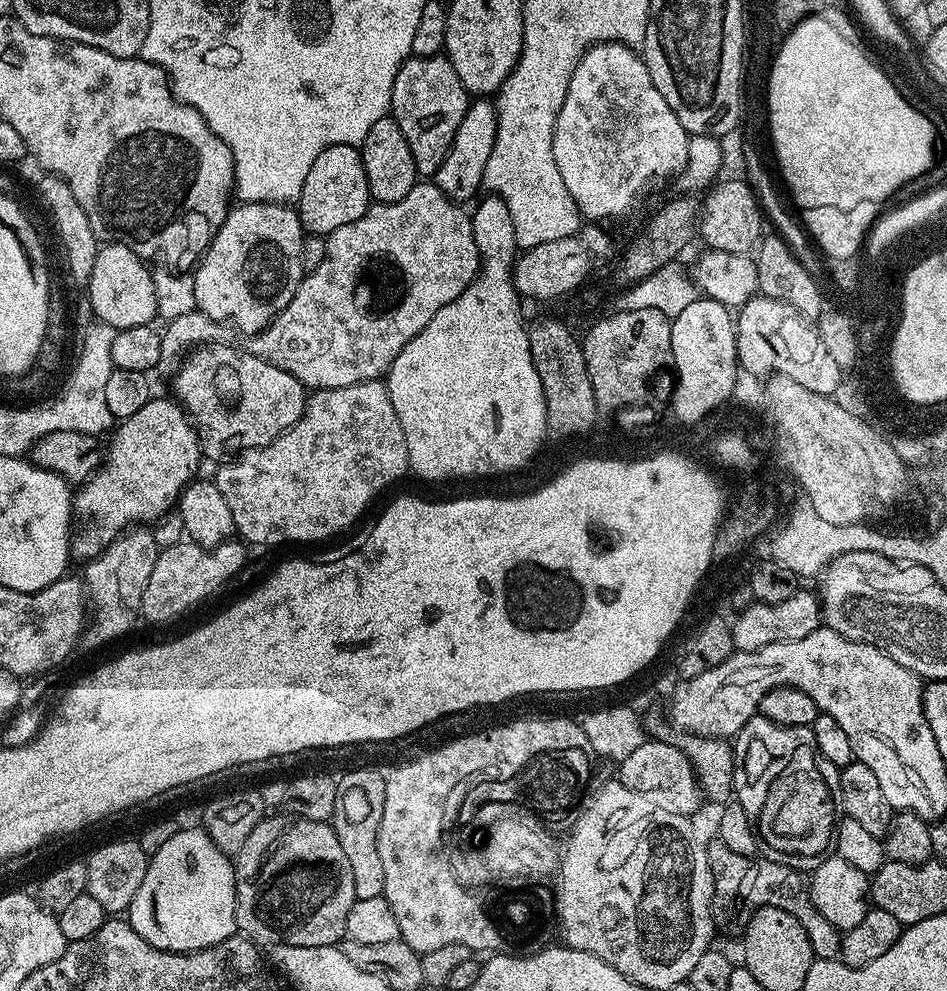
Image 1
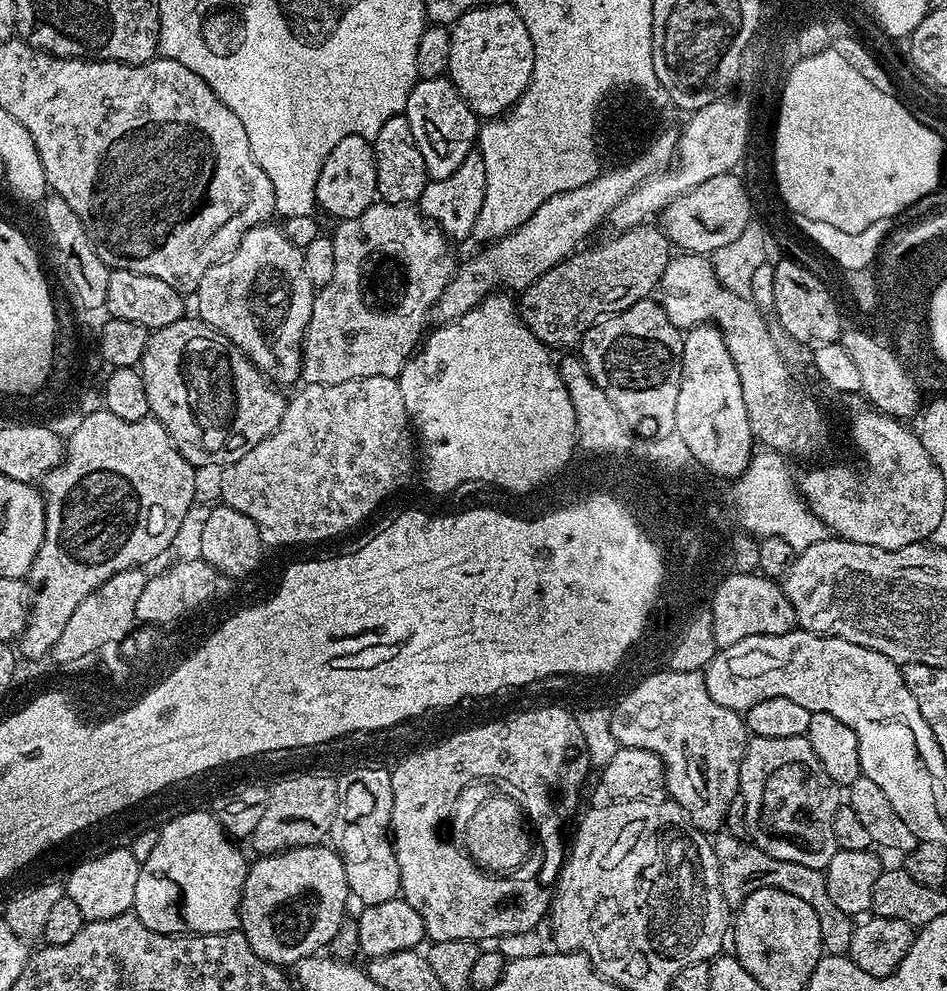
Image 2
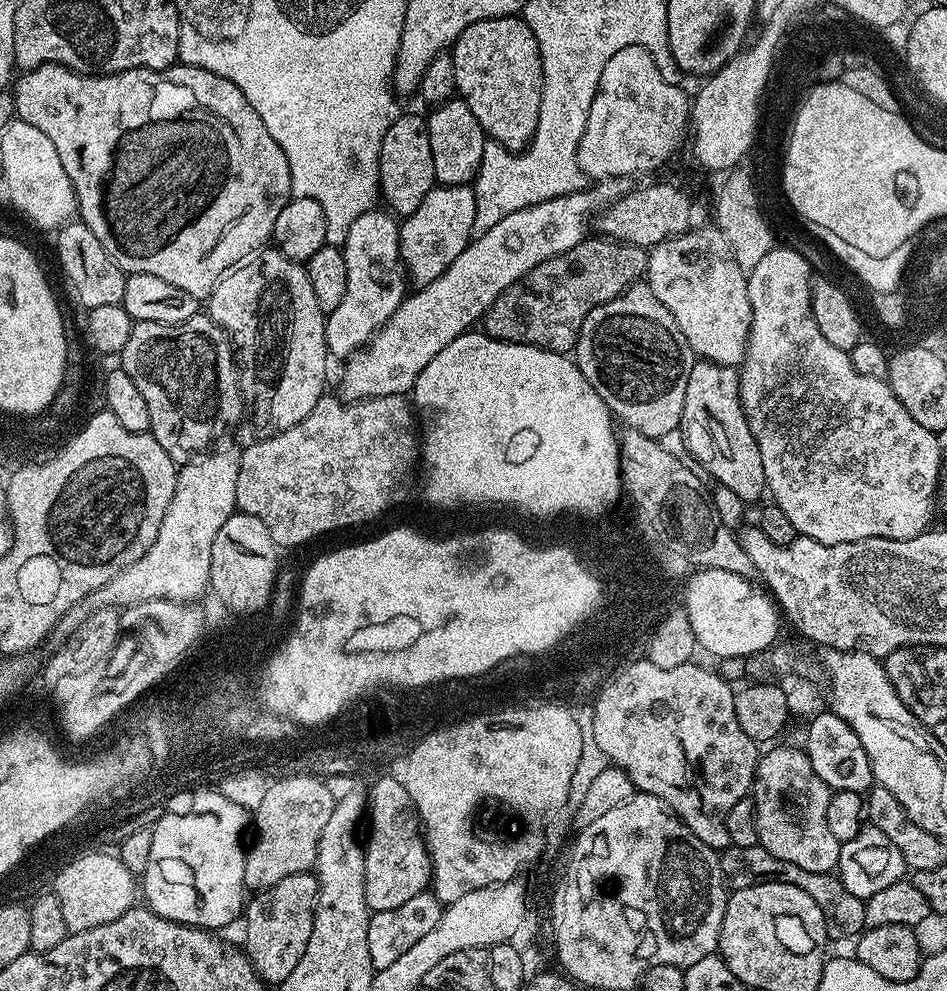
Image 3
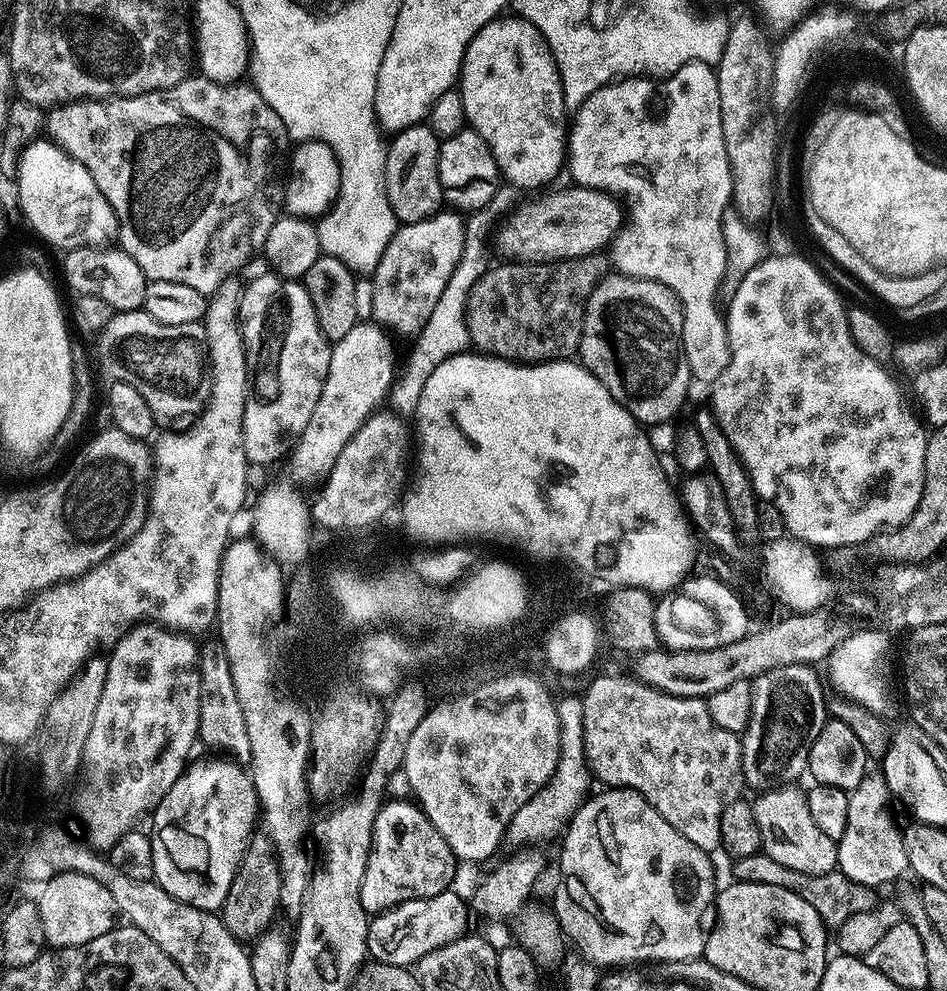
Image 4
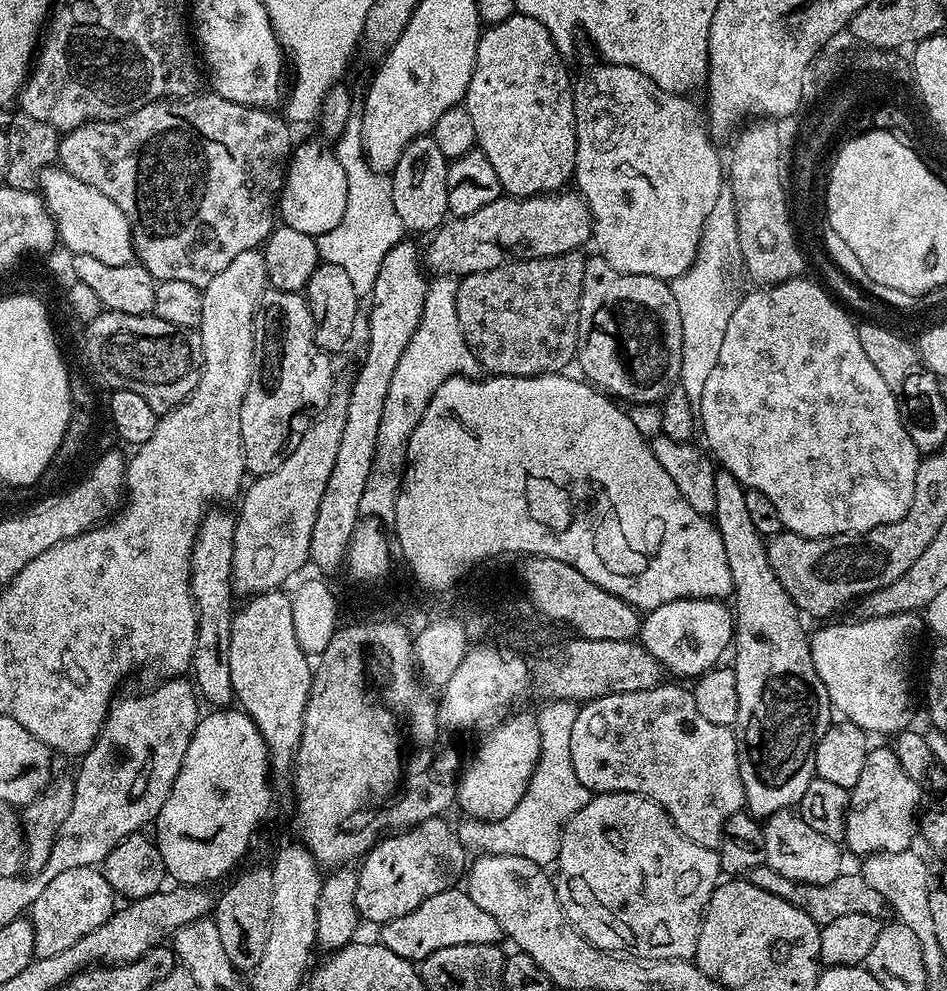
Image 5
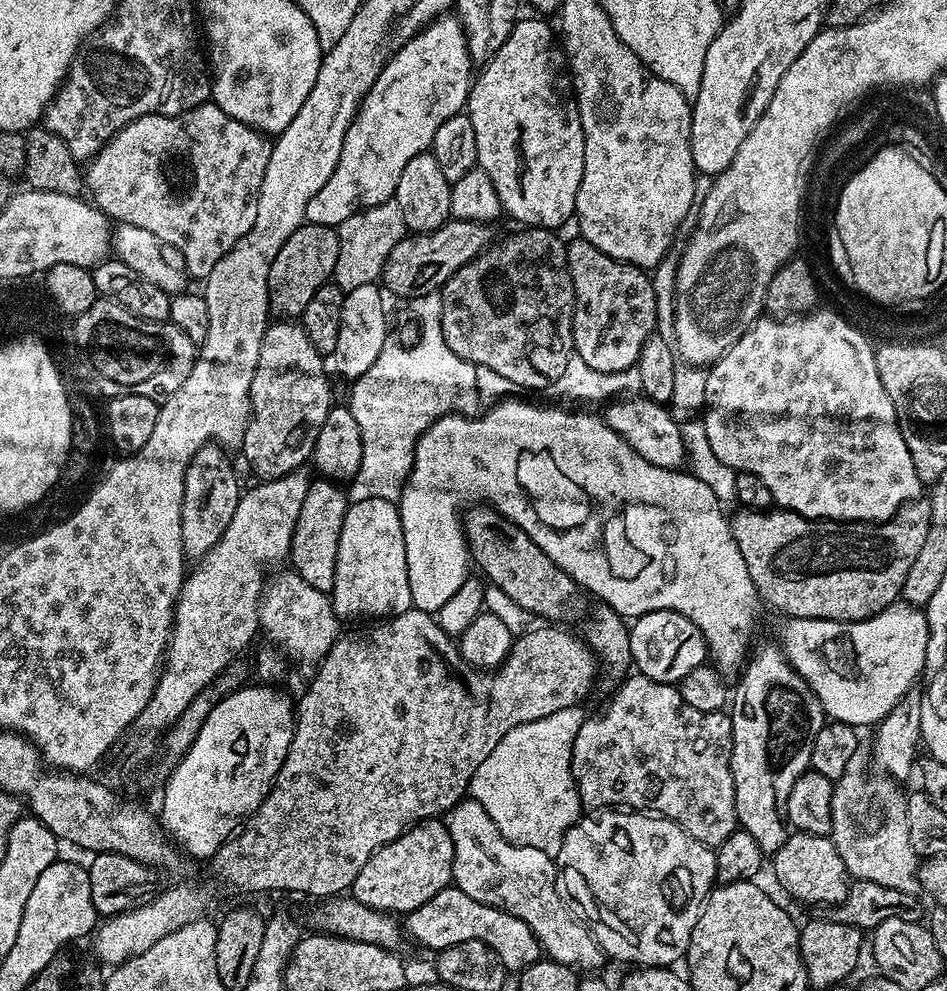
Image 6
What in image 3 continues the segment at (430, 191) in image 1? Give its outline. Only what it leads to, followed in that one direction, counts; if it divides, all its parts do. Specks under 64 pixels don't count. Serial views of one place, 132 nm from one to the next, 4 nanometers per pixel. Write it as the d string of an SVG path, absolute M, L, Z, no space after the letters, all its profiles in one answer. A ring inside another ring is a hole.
M373 210L354 218L354 226L346 234L342 251L346 258L346 294L339 306L327 313L324 322L326 346L333 357L347 358L359 352L398 310L410 288L410 281L404 271L404 263L400 257L400 224L391 211Z

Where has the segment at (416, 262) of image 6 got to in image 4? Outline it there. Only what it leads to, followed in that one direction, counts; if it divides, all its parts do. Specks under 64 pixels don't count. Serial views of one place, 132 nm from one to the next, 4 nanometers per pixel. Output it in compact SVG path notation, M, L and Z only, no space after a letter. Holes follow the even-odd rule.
M571 187L548 192L541 200L532 200L529 204L521 203L499 221L495 229L496 248L505 261L541 264L569 260L603 253L611 245L626 219L621 201L609 192Z

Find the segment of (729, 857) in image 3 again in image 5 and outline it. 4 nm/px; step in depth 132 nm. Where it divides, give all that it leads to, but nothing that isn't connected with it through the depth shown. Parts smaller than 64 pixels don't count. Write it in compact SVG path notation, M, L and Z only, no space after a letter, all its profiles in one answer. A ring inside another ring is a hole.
M765 862L753 872L747 873L746 878L754 886L758 886L758 890L766 890L766 894L778 894L778 898L790 902L790 906L798 906L798 910L810 914L810 918L814 918L814 922L821 926L834 922L834 918L842 914L870 914L880 918L883 917L883 912L886 912L882 894L878 894L878 890L874 890L874 886L864 881L863 875L860 874L856 876L841 874L834 878L834 882L825 884L799 884L794 882L794 878L778 874L778 870L774 870Z

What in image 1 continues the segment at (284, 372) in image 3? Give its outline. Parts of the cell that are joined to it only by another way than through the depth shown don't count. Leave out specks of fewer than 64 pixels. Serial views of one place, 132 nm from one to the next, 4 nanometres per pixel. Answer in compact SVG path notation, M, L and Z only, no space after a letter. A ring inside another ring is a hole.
M237 203L194 269L197 309L221 325L233 324L243 334L261 332L294 298L306 275L302 262L305 235L295 207Z

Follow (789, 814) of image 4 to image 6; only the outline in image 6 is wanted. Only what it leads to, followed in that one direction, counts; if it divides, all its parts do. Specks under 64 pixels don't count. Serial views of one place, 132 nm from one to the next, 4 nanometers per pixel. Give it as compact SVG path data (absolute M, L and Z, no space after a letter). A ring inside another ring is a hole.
M793 831L788 837L788 841L778 849L771 857L770 868L776 875L776 880L793 896L796 900L801 900L804 904L824 904L831 906L840 904L842 898L846 898L850 877L838 850L834 846L831 836L819 836L818 834L806 834L805 832Z

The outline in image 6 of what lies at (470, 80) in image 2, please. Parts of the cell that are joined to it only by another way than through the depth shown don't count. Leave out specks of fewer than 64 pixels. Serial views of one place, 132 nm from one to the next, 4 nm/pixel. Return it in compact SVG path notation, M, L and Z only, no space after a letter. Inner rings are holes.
M524 18L517 19L514 30L510 30L510 38L506 38L506 42L502 42L502 46L498 50L498 54L494 54L494 58L490 58L487 64L483 65L475 73L474 79L472 81L472 89L468 92L468 103L466 105L466 115L470 118L470 122L474 122L474 138L478 141L478 154L476 155L476 162L478 167L482 169L486 174L490 174L490 182L494 182L494 190L498 190L498 198L500 199L500 207L505 213L508 212L517 220L517 225L520 226L531 226L533 228L547 228L549 230L560 230L567 220L571 221L576 215L576 203L578 202L578 186L582 186L582 166L584 165L584 131L582 130L582 122L580 121L580 111L576 105L576 93L572 86L572 78L568 71L568 62L564 58L564 49L562 47L561 41L558 39L557 33L547 24L547 19L536 18L540 20L524 20Z

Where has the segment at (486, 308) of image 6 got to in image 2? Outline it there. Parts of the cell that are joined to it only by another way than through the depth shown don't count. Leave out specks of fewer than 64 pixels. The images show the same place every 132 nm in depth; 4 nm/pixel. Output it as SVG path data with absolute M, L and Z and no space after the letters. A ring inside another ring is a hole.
M649 222L646 224L639 224L637 228L631 228L625 232L609 235L609 237L609 240L604 240L601 244L594 245L593 248L588 248L589 246L581 247L579 250L573 252L571 256L566 257L558 266L546 270L546 274L542 274L542 278L538 278L529 288L525 288L519 293L518 311L520 313L520 321L522 321L542 343L547 344L549 349L557 350L556 348L564 348L560 350L568 350L571 349L568 348L571 344L572 347L579 345L580 341L584 339L584 336L589 330L591 330L598 321L603 320L605 316L610 316L613 312L626 310L630 306L634 306L634 302L638 302L639 300L649 299L649 297L659 289L660 279L670 259L670 251L668 252L668 248L670 249L670 241L664 229L657 226L655 223Z

